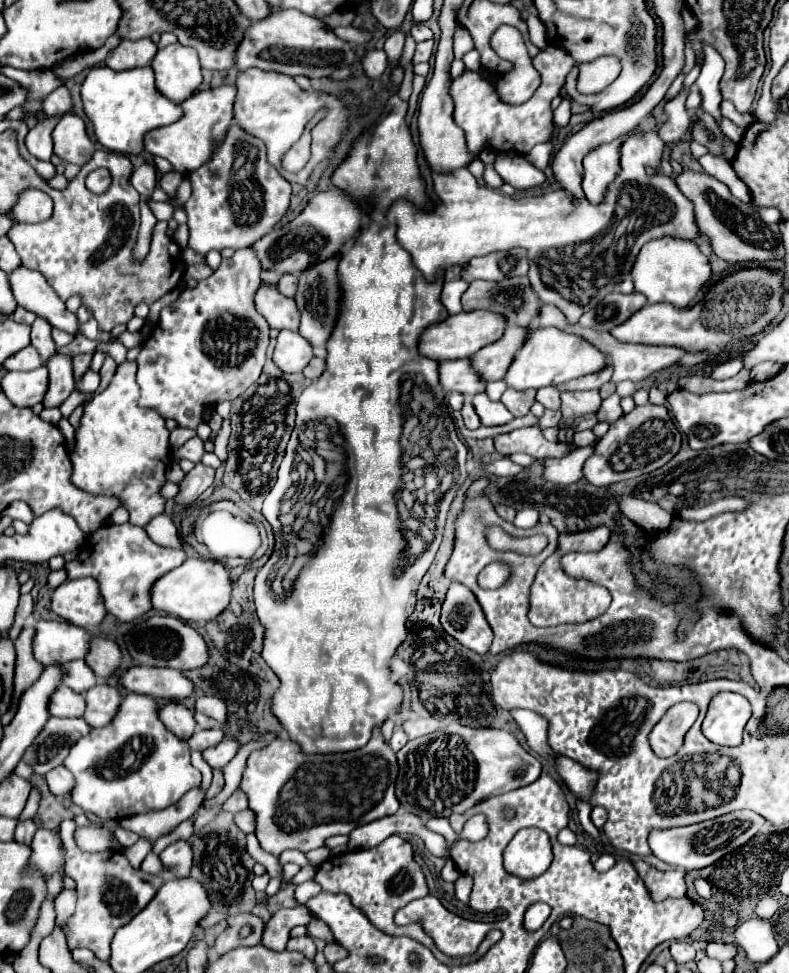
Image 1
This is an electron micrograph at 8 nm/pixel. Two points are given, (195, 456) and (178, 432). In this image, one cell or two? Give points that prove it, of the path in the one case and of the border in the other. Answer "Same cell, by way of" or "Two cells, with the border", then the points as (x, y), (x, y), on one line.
Two cells, with the border (172, 450), (180, 449), (181, 445), (185, 444), (185, 441), (188, 441), (189, 439), (191, 439), (191, 437), (196, 436)

